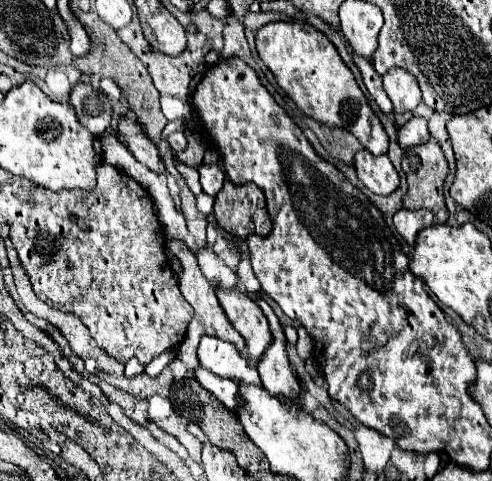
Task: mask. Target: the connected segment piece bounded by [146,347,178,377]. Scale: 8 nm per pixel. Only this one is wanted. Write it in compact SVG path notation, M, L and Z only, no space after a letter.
M174 347L174 349L168 349L168 351L164 351L164 355L158 355L148 367L146 367L146 373L150 375L150 377L154 377L154 375L158 375L168 363L170 363L170 351L174 351L174 353L178 353L178 347Z

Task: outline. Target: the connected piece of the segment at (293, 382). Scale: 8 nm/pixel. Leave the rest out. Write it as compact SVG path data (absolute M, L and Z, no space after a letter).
M260 297L256 303L264 311L270 323L272 331L272 345L264 355L258 359L258 373L264 389L268 389L272 395L282 395L288 399L296 399L298 403L298 379L294 375L294 369L290 367L288 355L286 355L286 337L284 337L284 327L278 321L276 313L272 307Z

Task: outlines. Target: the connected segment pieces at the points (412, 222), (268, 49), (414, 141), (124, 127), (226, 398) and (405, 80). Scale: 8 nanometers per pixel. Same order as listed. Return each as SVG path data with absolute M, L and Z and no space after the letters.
M400 209L394 215L394 225L398 229L398 233L406 239L408 245L414 245L416 235L420 229L432 225L434 215L426 209L418 209L418 211L410 211L410 209Z
M274 21L256 31L256 49L266 67L274 73L278 85L302 113L320 123L348 129L368 151L372 151L372 155L386 153L388 135L380 119L368 105L352 71L324 33L308 23Z
M412 117L402 127L398 127L398 143L402 149L420 145L420 143L428 141L428 137L430 137L430 133L426 127L426 119L422 119L422 117Z
M120 117L118 119L118 133L120 137L126 141L128 149L132 151L132 155L142 163L146 165L148 169L156 171L156 173L162 173L162 159L158 155L158 149L156 145L146 137L144 129L132 121L130 117Z
M198 365L194 369L194 377L198 379L198 383L210 391L218 401L222 401L230 411L236 409L236 401L238 401L238 385L232 379L224 379L218 375L208 373L208 369L204 369L202 365Z
M394 67L392 71L388 71L382 77L384 83L384 91L388 93L390 101L394 103L394 111L402 113L406 109L414 111L416 105L422 99L420 87L416 83L416 77L410 71L404 71L400 67Z

